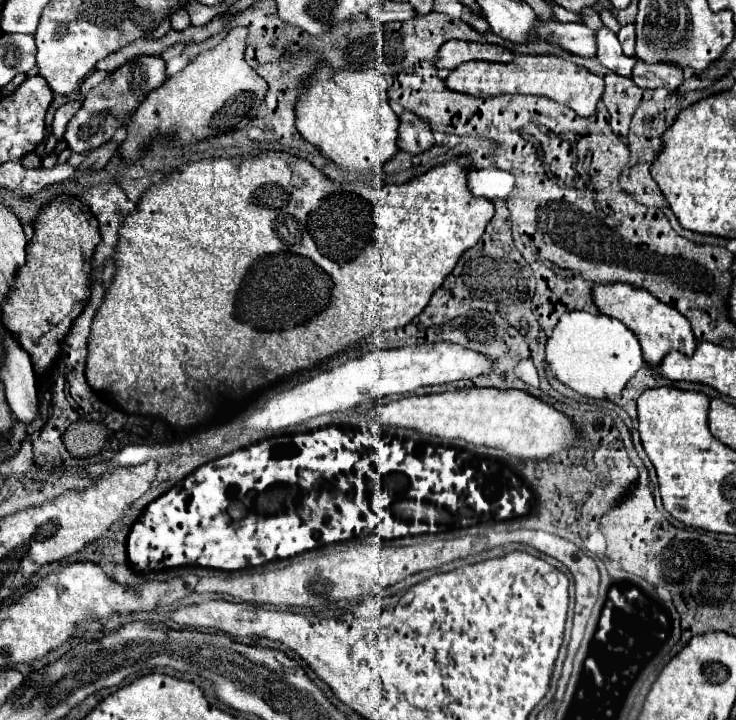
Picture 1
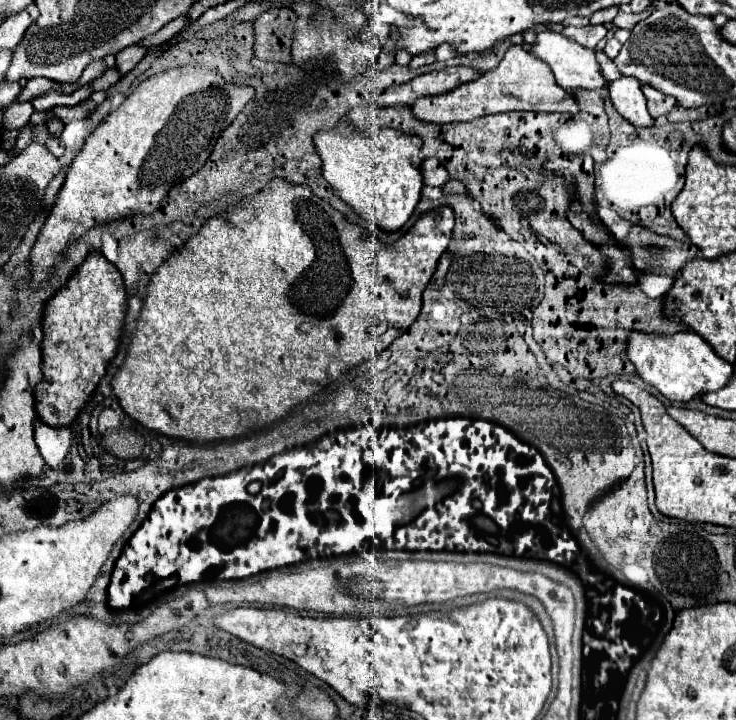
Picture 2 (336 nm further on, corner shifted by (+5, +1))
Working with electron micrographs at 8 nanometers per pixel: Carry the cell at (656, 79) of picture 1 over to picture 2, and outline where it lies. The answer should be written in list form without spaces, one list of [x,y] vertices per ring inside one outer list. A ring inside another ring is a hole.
[[[643,84],[643,94],[647,98],[647,110],[653,118],[659,118],[659,116],[667,116],[669,110],[677,104],[675,98],[651,88],[649,84]]]

